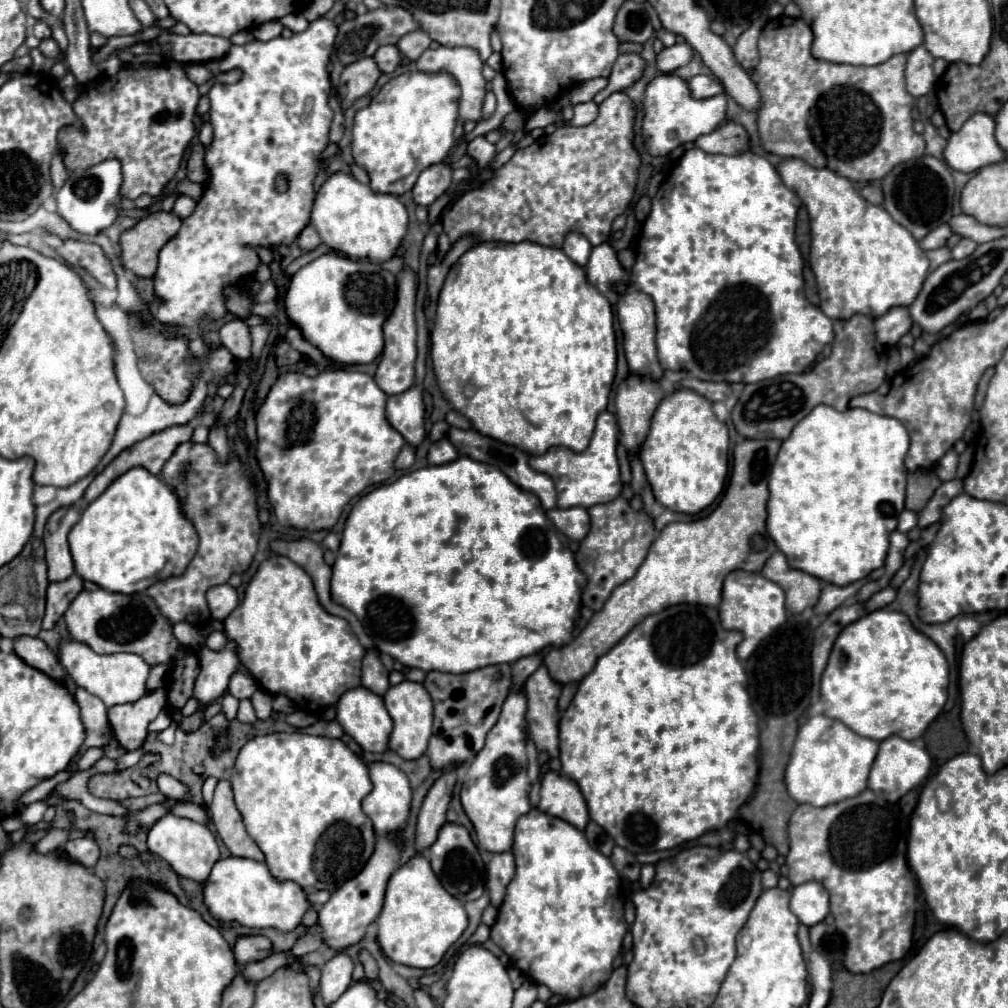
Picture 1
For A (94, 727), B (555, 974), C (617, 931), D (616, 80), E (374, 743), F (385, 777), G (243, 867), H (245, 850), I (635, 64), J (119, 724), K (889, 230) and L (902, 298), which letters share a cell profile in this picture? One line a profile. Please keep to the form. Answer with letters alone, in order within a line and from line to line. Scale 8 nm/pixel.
A
B C
D I
E
F
G
H
J
K L

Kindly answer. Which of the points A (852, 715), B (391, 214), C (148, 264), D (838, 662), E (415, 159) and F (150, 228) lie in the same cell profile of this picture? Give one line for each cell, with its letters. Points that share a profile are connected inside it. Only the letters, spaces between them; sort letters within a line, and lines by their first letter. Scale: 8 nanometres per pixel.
A D
B
C F
E

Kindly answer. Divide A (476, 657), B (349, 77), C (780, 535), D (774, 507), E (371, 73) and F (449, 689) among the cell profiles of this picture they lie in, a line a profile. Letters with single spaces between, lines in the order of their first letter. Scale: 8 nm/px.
A
B E
C D
F

